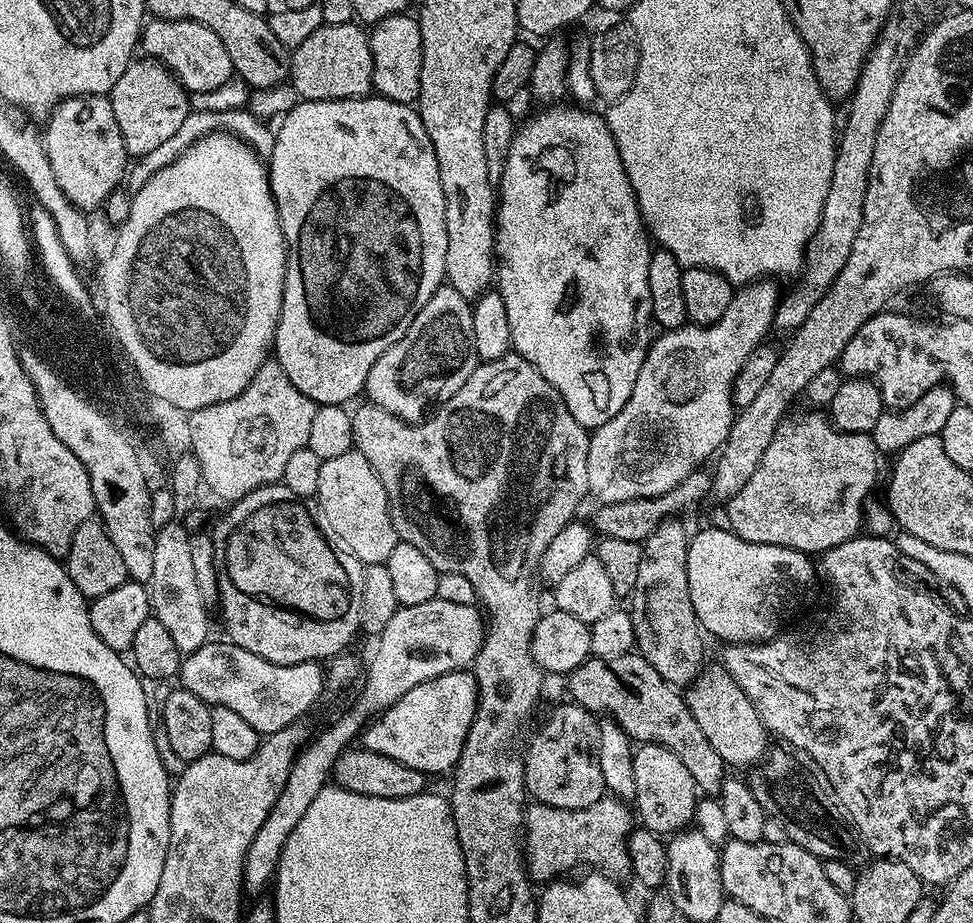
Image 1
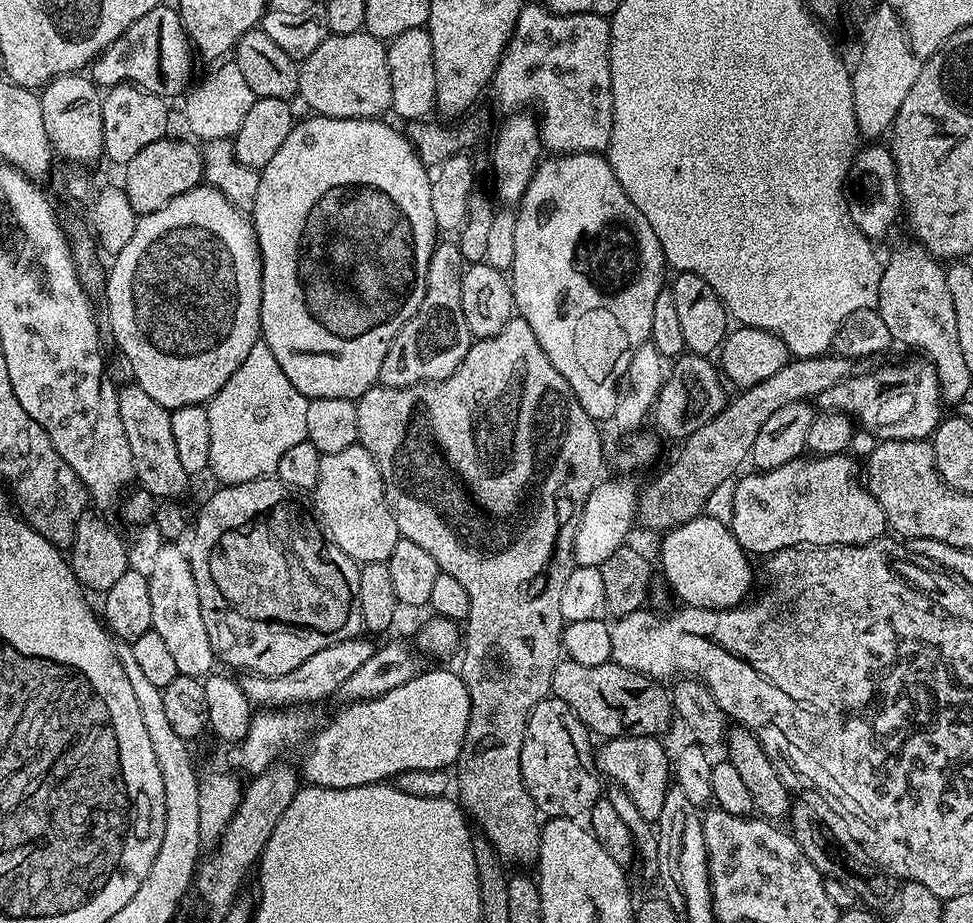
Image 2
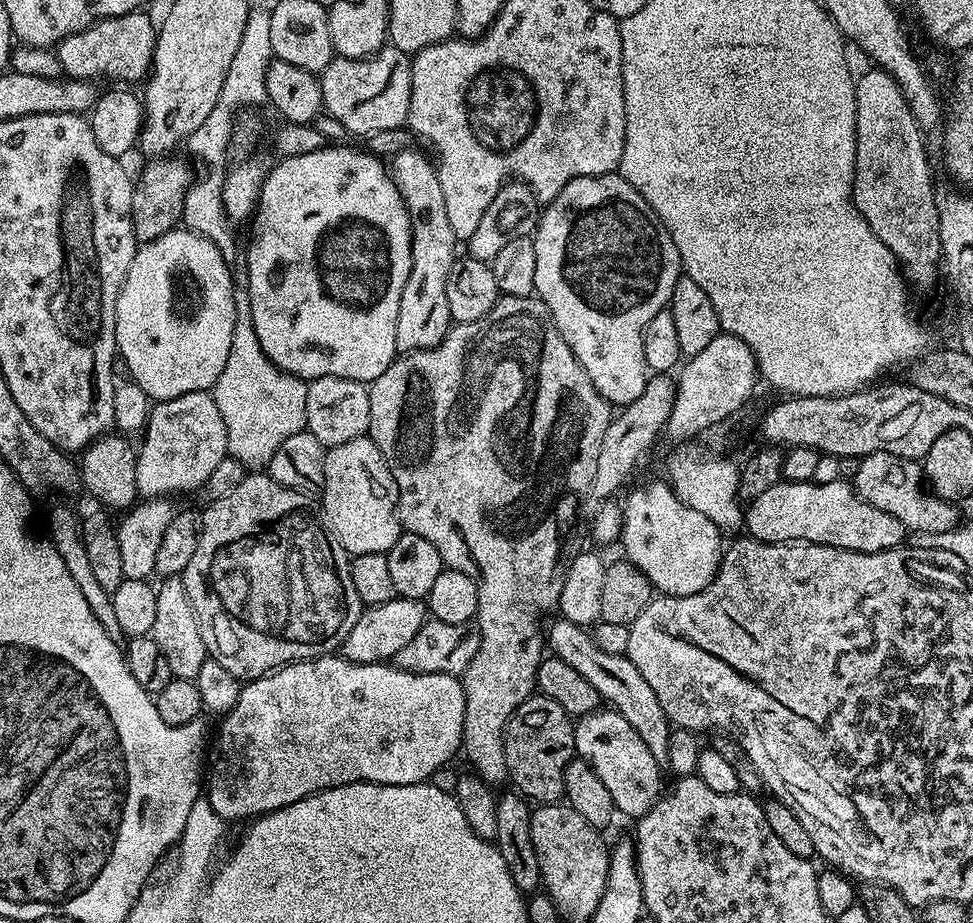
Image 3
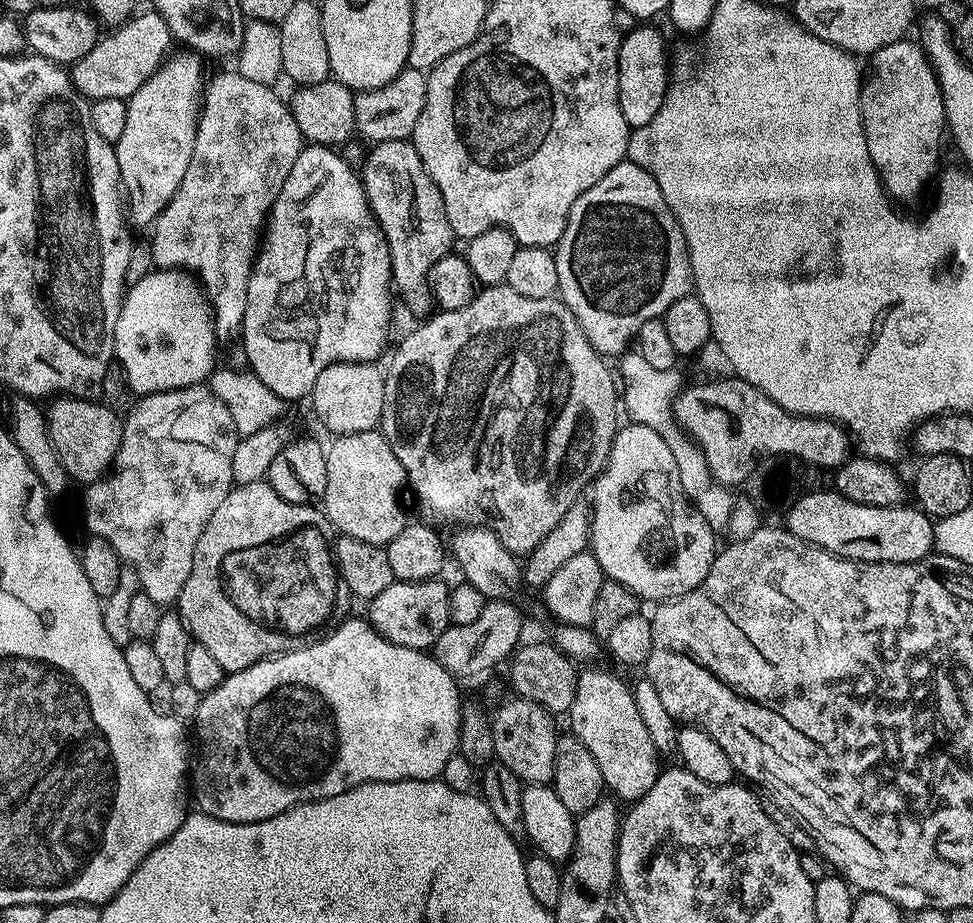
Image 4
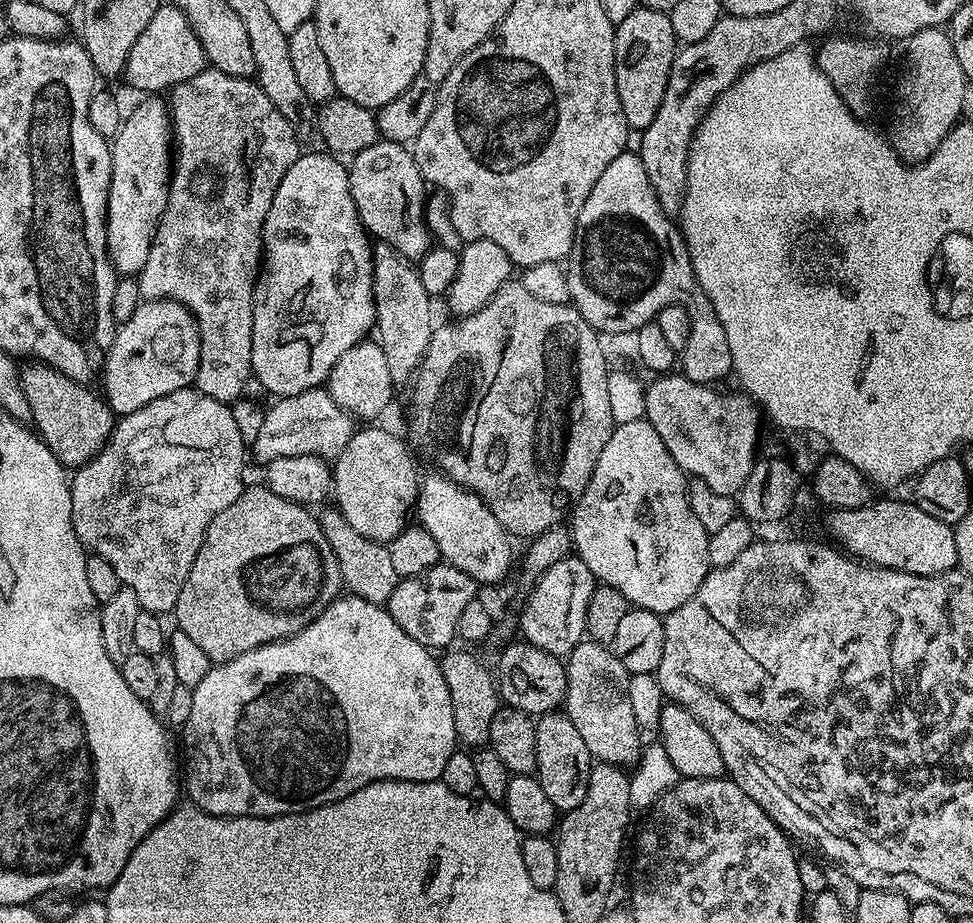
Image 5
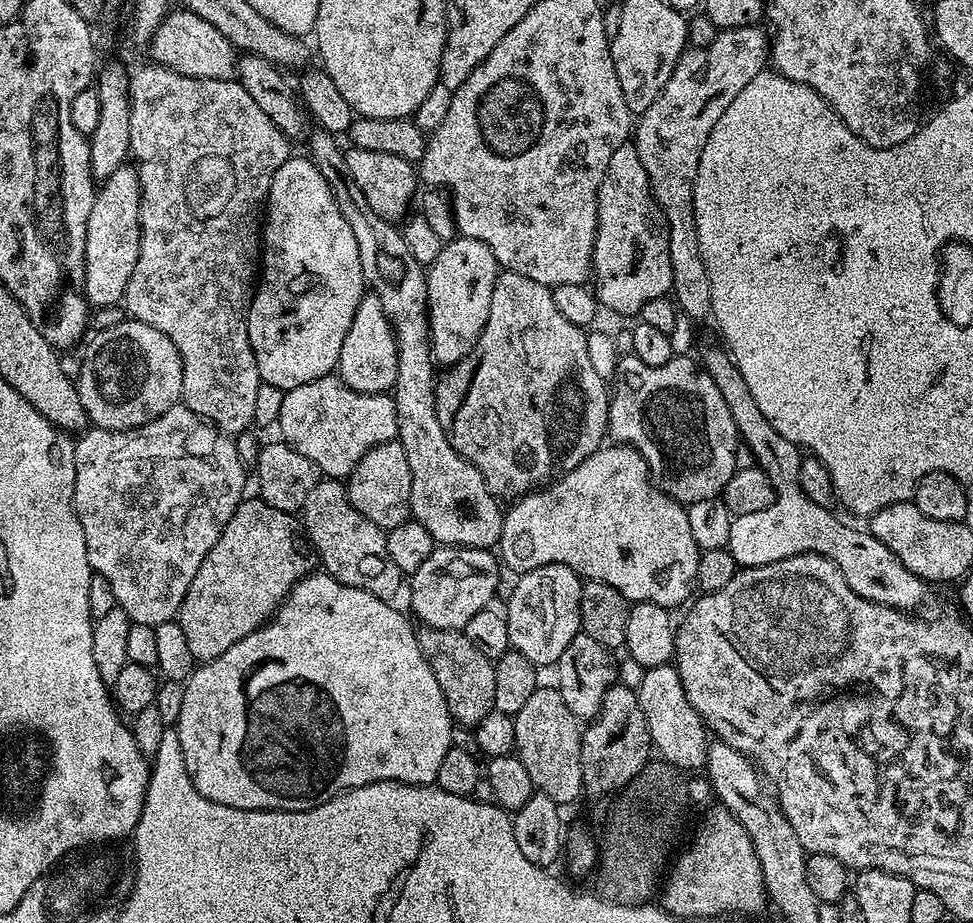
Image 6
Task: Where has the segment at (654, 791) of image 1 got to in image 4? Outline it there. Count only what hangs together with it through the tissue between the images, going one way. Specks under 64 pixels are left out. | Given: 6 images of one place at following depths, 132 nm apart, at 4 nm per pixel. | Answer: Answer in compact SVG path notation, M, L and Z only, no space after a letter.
M596 668L590 672L581 671L576 677L574 702L566 713L566 720L572 723L571 735L577 736L582 746L586 746L590 754L594 754L594 762L598 762L598 770L602 770L605 789L609 793L613 792L611 795L617 801L638 801L644 797L646 790L650 790L650 786L654 786L662 771L662 760L654 750L654 742L650 742L650 733L638 714L638 706L634 702L632 688L629 685L624 685L610 672L602 672Z

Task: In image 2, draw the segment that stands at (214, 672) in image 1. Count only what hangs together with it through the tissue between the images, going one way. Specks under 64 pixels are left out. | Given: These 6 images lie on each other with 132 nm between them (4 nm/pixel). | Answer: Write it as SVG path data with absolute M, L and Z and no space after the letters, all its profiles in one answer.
M367 635L353 636L350 640L343 640L334 646L326 646L326 650L318 650L314 658L306 658L298 670L281 676L257 676L248 674L240 680L240 686L246 698L254 706L268 710L273 706L296 706L292 704L312 703L314 700L324 700L327 696L336 696L341 686L357 670L361 668L377 650L375 643L367 640Z

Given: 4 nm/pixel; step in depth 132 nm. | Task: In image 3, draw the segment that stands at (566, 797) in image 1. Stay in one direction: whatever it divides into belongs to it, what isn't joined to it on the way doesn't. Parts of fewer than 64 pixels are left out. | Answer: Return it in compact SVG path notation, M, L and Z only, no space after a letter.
M533 694L514 710L510 722L504 727L504 757L508 767L508 780L513 784L515 791L529 801L541 804L555 804L564 800L564 775L566 766L576 756L576 743L574 742L574 720L569 716L558 702L539 694Z

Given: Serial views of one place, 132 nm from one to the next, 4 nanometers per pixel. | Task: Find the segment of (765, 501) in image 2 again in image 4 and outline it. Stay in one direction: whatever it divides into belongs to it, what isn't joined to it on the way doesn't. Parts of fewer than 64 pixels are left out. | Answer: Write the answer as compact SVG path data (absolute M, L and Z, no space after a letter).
M835 490L807 492L793 500L787 509L786 527L808 544L847 560L891 564L913 564L933 551L934 524L919 507L879 508L854 502Z

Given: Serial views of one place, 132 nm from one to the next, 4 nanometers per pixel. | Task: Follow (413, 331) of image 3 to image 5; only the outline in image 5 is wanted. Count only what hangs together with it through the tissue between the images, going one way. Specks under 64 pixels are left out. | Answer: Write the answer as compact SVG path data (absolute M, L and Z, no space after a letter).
M381 139L351 157L348 185L360 221L373 237L380 236L376 238L413 262L418 262L428 253L428 224L424 221L426 181L405 145Z

